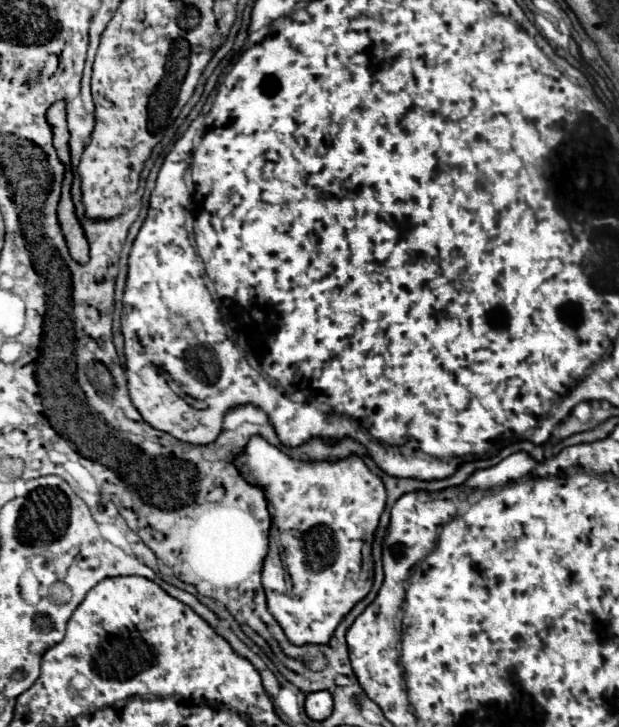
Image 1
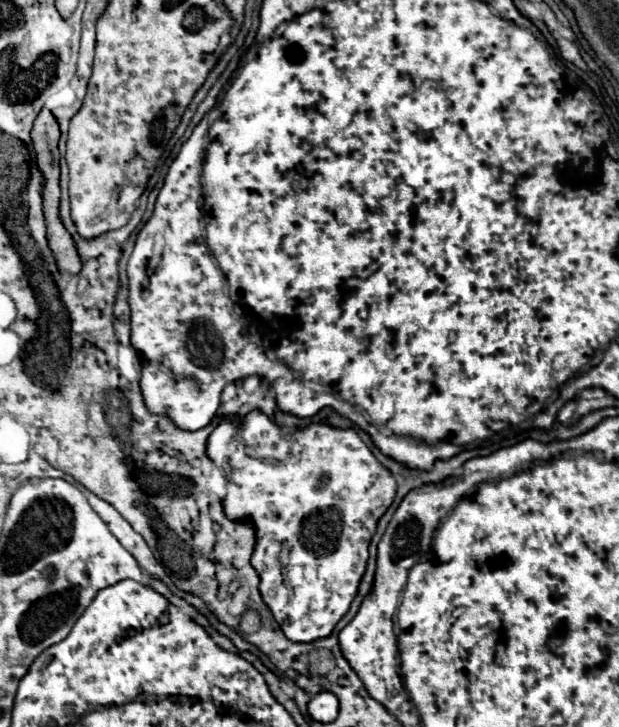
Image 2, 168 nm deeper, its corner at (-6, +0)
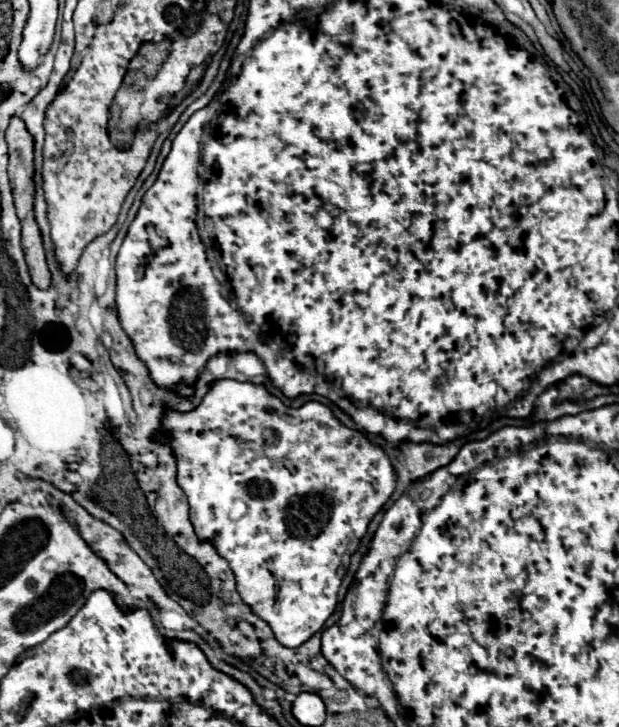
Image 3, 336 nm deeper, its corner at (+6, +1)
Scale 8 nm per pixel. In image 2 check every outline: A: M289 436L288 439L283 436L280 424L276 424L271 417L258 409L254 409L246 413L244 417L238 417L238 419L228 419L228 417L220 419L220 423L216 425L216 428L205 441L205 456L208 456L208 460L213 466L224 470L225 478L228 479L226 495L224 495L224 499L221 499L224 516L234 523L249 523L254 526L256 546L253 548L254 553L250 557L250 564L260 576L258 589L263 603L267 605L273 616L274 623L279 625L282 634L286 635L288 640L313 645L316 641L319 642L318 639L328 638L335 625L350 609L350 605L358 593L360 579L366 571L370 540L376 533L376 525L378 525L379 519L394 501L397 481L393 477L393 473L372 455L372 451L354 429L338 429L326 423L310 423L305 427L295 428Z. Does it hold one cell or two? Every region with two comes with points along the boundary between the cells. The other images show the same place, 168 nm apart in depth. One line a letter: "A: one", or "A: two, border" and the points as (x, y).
A: one

